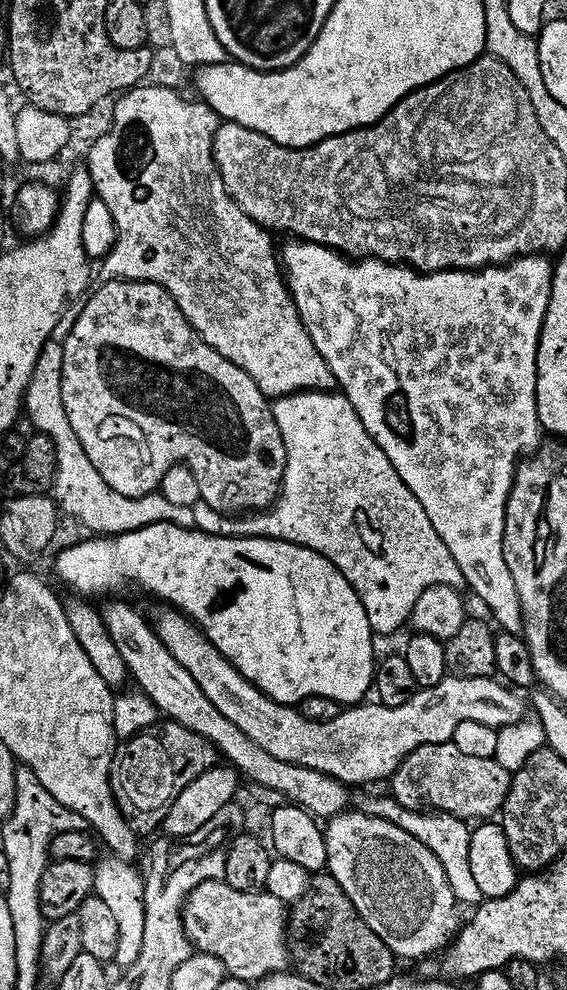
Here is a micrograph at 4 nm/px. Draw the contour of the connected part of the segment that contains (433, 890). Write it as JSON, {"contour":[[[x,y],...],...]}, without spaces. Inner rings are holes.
{"contour":[[[345,810],[327,819],[324,826],[327,872],[342,886],[359,917],[370,930],[385,942],[395,957],[423,959],[441,951],[459,929],[460,917],[456,912],[458,901],[450,890],[449,880],[441,862],[418,838],[401,827],[372,816],[362,810]]]}

